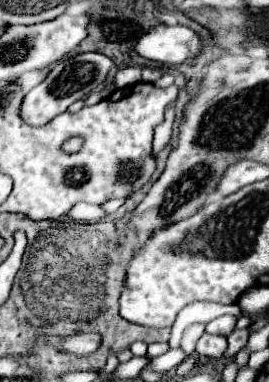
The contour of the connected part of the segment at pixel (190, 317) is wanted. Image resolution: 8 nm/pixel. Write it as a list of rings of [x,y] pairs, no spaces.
[[[196,301],[196,303],[190,303],[190,305],[186,305],[180,313],[178,313],[178,317],[176,317],[176,321],[174,321],[174,325],[172,325],[172,337],[170,337],[170,347],[178,347],[180,345],[180,339],[182,339],[182,333],[184,333],[184,329],[188,327],[188,325],[192,325],[192,323],[210,323],[212,319],[216,319],[216,317],[220,317],[220,315],[234,315],[234,317],[240,317],[242,315],[242,311],[240,311],[240,307],[236,305],[236,303],[232,303],[232,305],[222,305],[222,303],[208,303],[208,301]]]

